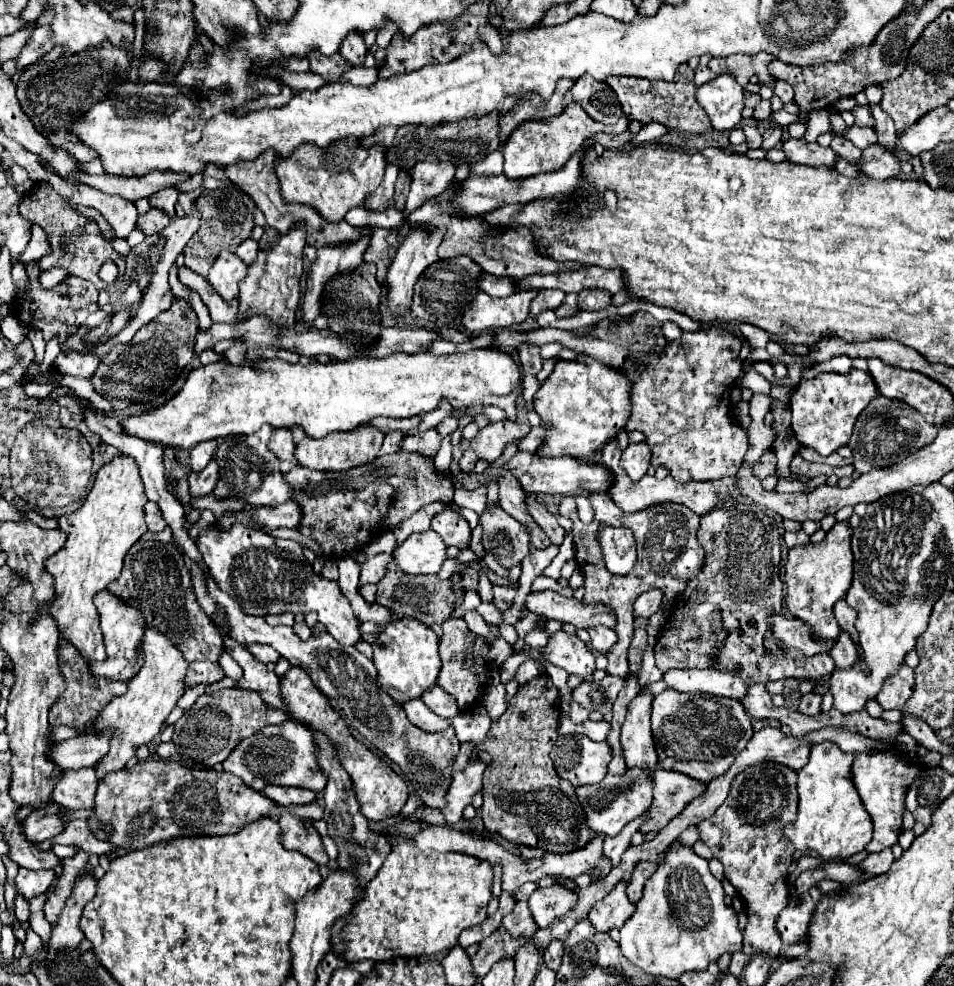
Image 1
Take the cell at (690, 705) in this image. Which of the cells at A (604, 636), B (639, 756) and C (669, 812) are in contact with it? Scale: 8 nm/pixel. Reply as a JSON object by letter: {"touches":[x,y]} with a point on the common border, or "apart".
{"A":"apart","B":{"touches":[652,733]},"C":{"touches":[683,774]}}

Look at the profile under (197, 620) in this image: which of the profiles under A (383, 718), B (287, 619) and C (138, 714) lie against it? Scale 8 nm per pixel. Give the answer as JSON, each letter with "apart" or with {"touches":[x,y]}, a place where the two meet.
{"A":{"touches":[194,592]},"B":"apart","C":{"touches":[177,649]}}

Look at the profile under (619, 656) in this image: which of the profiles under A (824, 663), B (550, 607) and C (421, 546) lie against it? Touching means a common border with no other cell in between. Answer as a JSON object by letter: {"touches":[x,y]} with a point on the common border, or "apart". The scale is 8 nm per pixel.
{"A":{"touches":[702,561]},"B":{"touches":[606,606]},"C":"apart"}

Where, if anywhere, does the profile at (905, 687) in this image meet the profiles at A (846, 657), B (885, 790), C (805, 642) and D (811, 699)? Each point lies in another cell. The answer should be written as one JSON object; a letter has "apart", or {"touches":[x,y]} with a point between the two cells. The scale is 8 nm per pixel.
{"A":"apart","B":"apart","C":"apart","D":"apart"}

